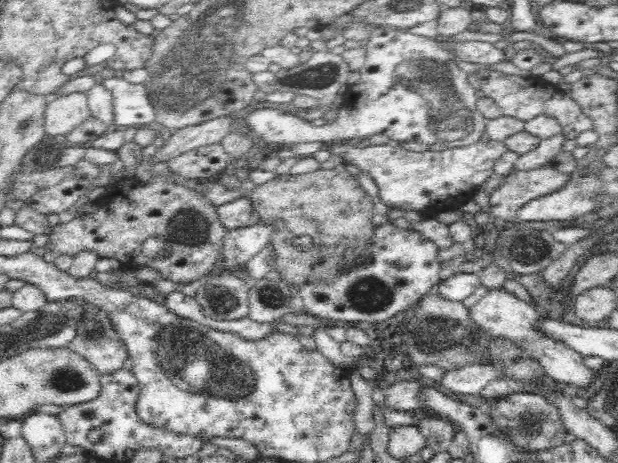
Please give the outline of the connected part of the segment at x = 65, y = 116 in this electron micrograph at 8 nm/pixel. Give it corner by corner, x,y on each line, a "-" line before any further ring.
73,92
52,98
44,114
44,131
48,138
69,134
76,126
92,116
87,94

